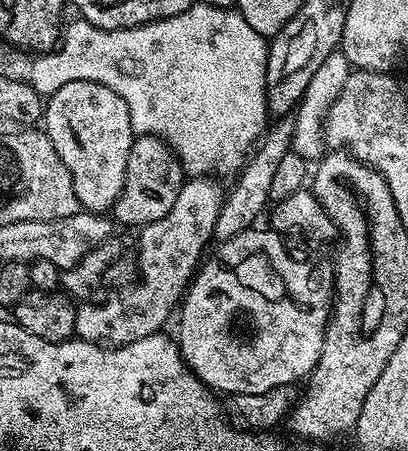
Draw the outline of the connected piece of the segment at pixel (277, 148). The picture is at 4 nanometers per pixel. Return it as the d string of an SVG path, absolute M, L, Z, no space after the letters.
M291 115L278 118L265 131L256 151L246 160L245 165L242 166L236 178L238 181L230 195L228 192L228 195L224 198L219 217L216 219L215 231L213 232L213 241L216 244L226 242L227 239L234 238L235 235L242 231L252 228L258 222L256 220L259 215L262 212L262 215L266 212L270 202L269 192L271 191L272 176L275 175L280 160L289 152L292 152L295 131L294 121L295 117Z

